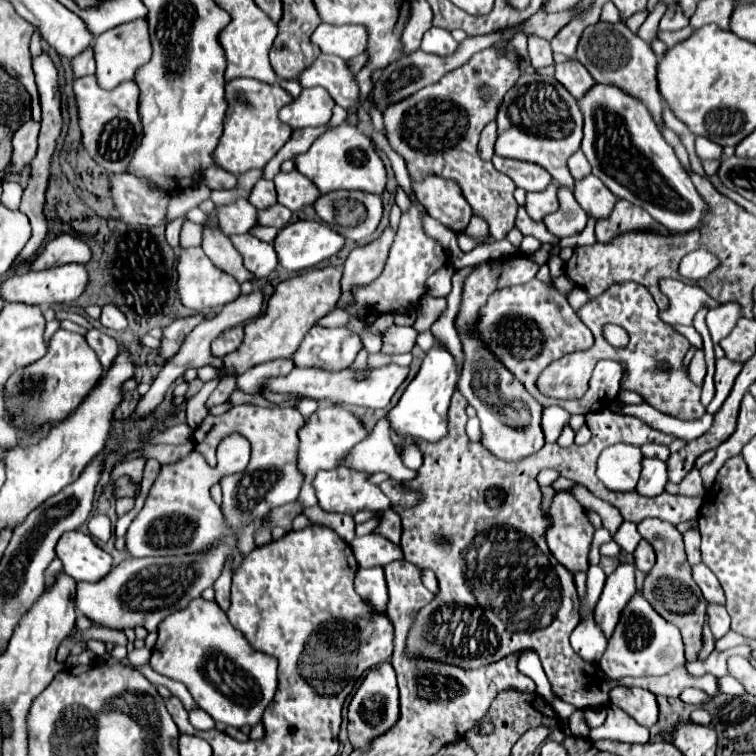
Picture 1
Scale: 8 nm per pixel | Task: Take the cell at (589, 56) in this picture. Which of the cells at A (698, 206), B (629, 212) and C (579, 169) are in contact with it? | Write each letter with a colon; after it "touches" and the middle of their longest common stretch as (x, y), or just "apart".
A: touches (636, 98)
B: apart
C: apart

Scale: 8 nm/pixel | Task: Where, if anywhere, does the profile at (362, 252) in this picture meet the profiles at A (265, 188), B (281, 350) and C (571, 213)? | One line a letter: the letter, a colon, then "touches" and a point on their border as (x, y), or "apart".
A: apart
B: touches (340, 290)
C: apart

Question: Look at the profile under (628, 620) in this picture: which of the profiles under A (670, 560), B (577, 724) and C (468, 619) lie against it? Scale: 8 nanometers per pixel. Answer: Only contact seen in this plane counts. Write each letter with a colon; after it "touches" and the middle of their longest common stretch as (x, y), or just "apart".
A: touches (667, 621)
B: apart
C: touches (649, 675)

